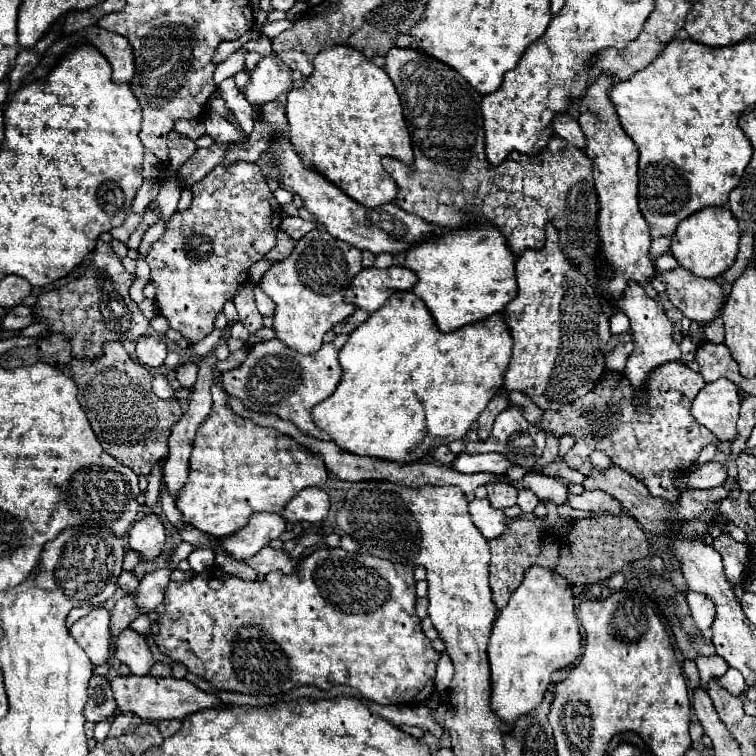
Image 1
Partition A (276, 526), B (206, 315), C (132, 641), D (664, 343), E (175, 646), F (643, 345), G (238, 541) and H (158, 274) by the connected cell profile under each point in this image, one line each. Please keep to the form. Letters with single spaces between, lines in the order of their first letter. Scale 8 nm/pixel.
A G
B H
C
D F
E

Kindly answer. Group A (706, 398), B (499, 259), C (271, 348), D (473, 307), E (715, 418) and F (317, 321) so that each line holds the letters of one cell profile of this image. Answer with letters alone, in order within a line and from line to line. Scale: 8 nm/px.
A E
B D
C
F

